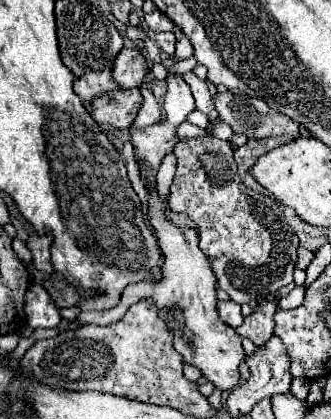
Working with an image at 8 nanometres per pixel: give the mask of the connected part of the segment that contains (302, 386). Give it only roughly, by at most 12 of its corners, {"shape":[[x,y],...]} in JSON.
{"shape":[[293,378],[291,394],[305,402],[309,380]]}

